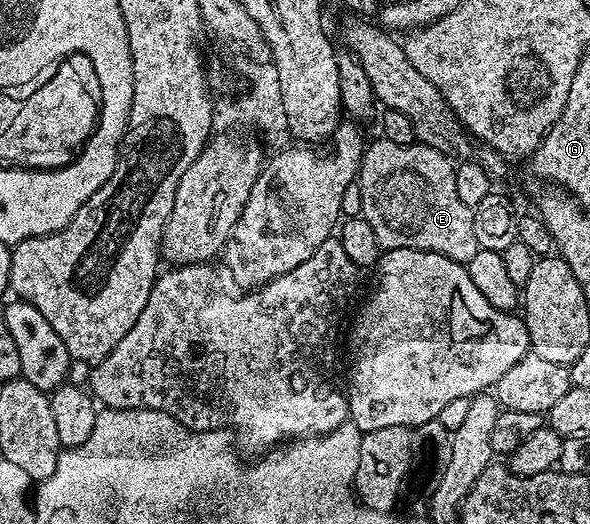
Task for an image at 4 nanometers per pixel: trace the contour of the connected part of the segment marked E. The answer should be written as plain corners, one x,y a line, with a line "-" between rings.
379,137
376,143
366,144
359,166
357,182
361,189
361,216
377,233
380,248
417,249
429,253
441,253
453,261
467,264
479,250
477,236
473,234
473,213
457,193
456,164
452,156
418,141
409,145
393,145
393,141

